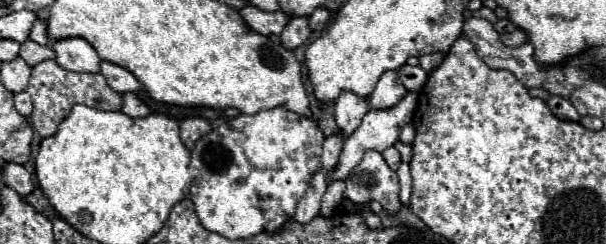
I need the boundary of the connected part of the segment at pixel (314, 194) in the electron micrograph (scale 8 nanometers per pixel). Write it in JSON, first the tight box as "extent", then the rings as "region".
{"extent":[293,171,327,223],"region":[[[317,171],[311,179],[309,189],[305,191],[305,195],[301,197],[301,201],[297,203],[297,211],[293,215],[295,221],[299,223],[309,223],[313,217],[319,215],[319,205],[321,205],[321,197],[327,189],[327,173],[325,171]]]}

